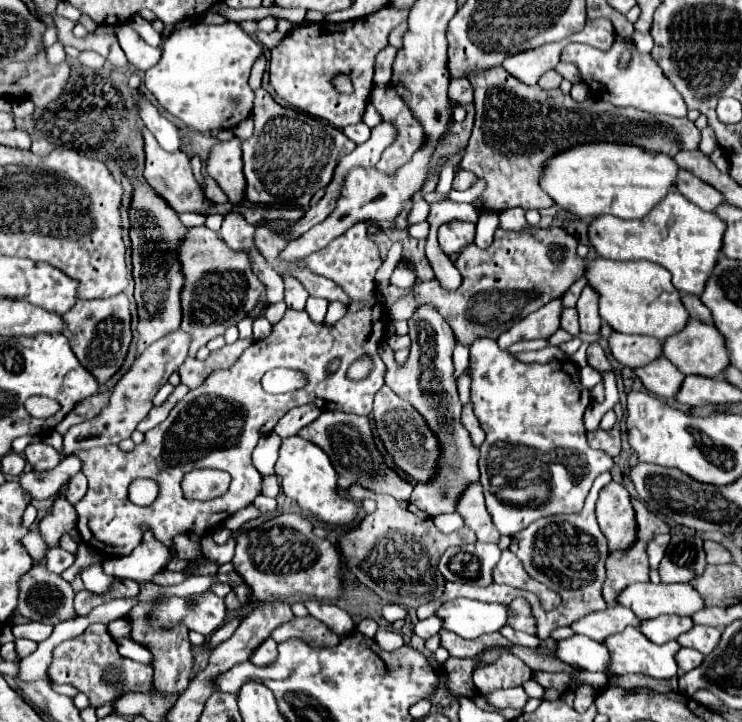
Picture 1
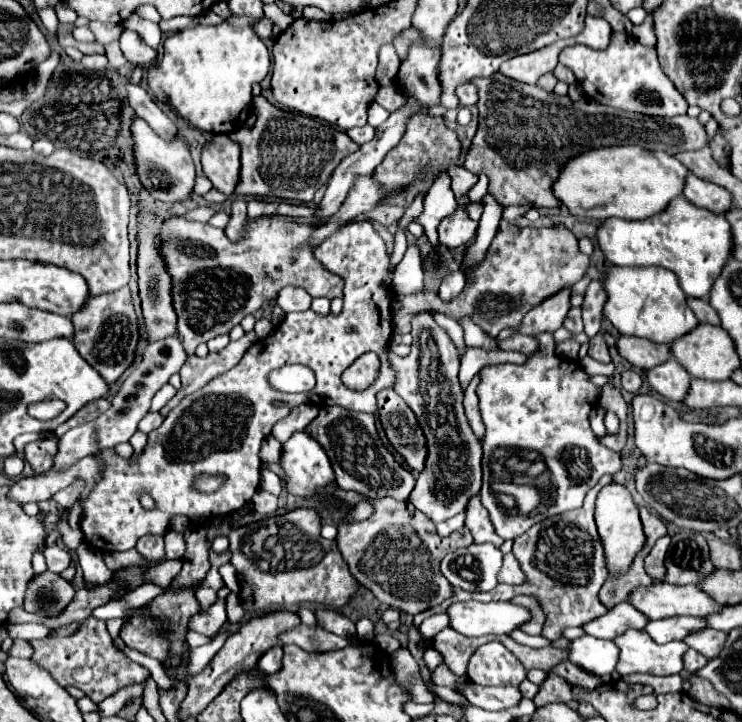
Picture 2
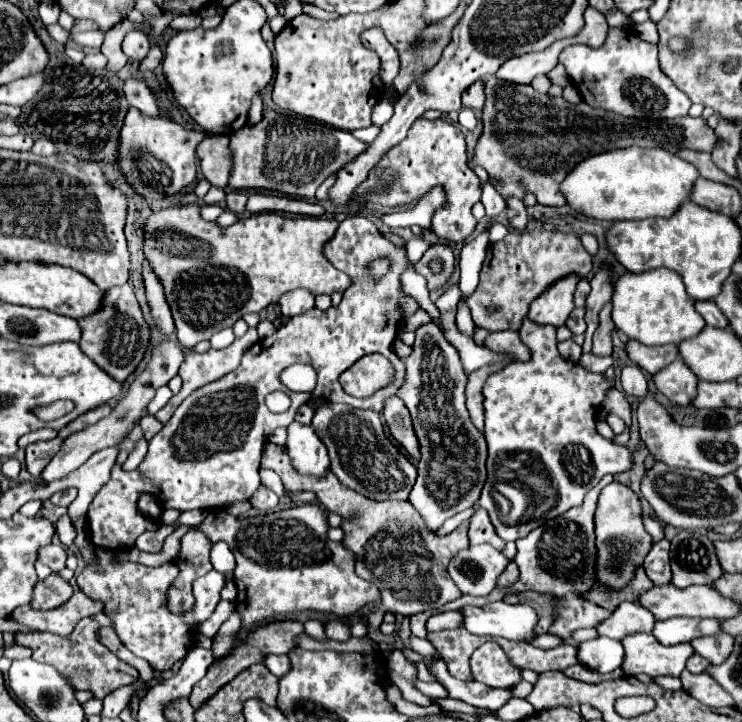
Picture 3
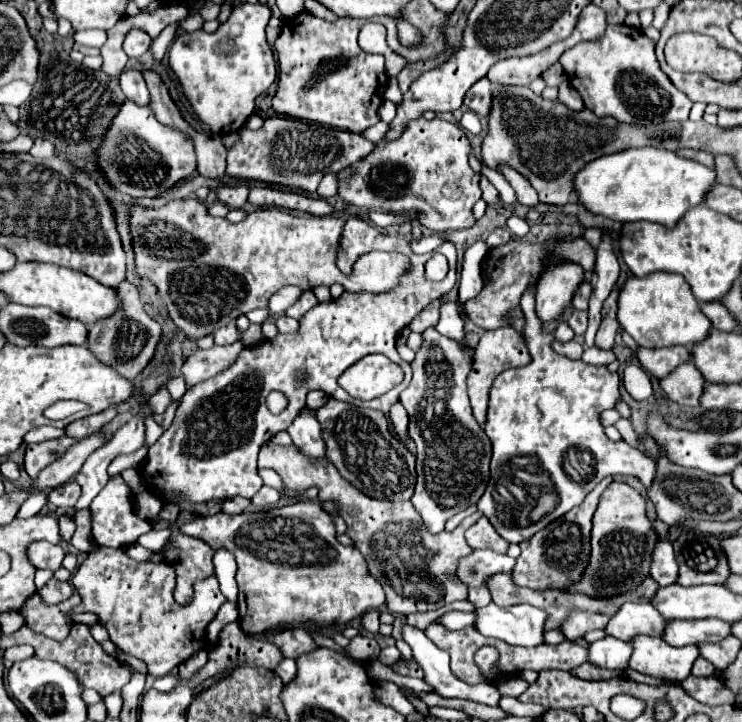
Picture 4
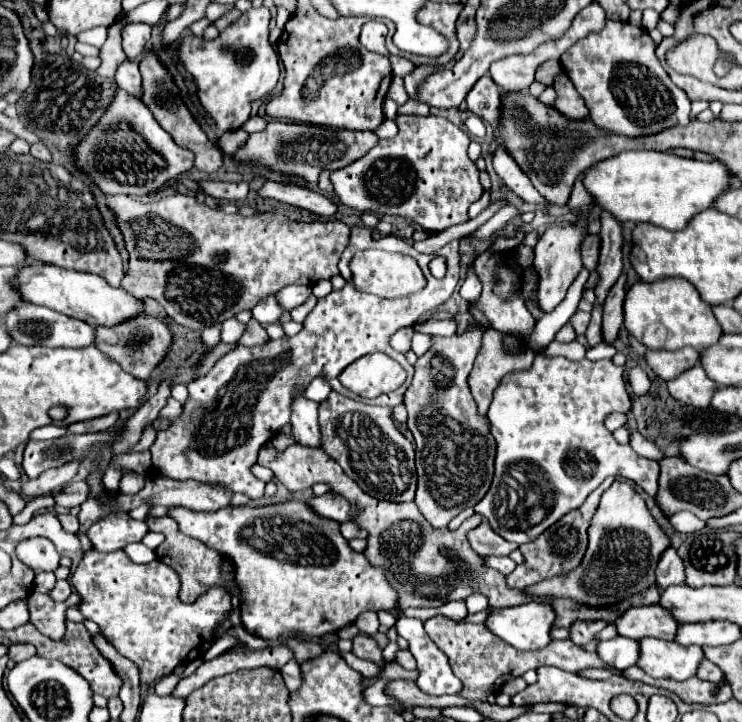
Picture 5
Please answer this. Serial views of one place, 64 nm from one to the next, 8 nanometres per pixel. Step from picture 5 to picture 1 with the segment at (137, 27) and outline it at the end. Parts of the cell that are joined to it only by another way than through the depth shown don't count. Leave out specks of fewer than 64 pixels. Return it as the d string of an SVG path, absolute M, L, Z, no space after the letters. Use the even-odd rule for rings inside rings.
M124 24L120 30L118 30L118 42L128 58L128 62L146 72L148 68L152 68L156 62L158 62L158 56L162 54L160 48L154 48L154 46L148 46L138 34L136 30L132 30L128 24Z

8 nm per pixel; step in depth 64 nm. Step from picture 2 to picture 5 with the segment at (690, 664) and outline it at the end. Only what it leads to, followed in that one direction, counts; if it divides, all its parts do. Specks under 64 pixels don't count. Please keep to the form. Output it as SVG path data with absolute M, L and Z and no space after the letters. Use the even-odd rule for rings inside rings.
M704 660L704 662L700 664L698 676L700 676L702 680L710 680L710 682L714 682L714 684L720 684L720 682L724 680L724 678L722 678L722 670L720 670L716 664L712 664L710 660Z

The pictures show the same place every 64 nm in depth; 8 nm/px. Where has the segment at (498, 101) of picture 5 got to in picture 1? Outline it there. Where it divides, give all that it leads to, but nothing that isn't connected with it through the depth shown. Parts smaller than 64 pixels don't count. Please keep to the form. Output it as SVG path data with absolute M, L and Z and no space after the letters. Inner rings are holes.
M452 80L450 82L450 90L448 90L448 96L460 104L460 106L466 106L474 100L474 88L468 80Z

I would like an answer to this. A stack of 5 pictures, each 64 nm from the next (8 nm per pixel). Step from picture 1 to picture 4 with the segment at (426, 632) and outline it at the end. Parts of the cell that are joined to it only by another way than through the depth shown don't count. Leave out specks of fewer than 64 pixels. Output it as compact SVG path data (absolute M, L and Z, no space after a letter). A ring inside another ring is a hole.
M448 612L448 614L444 614L444 616L438 618L440 624L446 624L446 628L454 628L454 630L472 626L474 620L476 620L474 612Z

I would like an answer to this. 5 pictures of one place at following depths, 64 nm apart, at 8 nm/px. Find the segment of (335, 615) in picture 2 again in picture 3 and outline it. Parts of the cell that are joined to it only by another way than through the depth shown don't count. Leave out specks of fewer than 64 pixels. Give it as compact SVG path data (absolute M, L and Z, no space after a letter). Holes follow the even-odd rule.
M330 622L326 626L326 636L330 640L338 640L338 642L346 642L350 638L350 628L342 622Z

